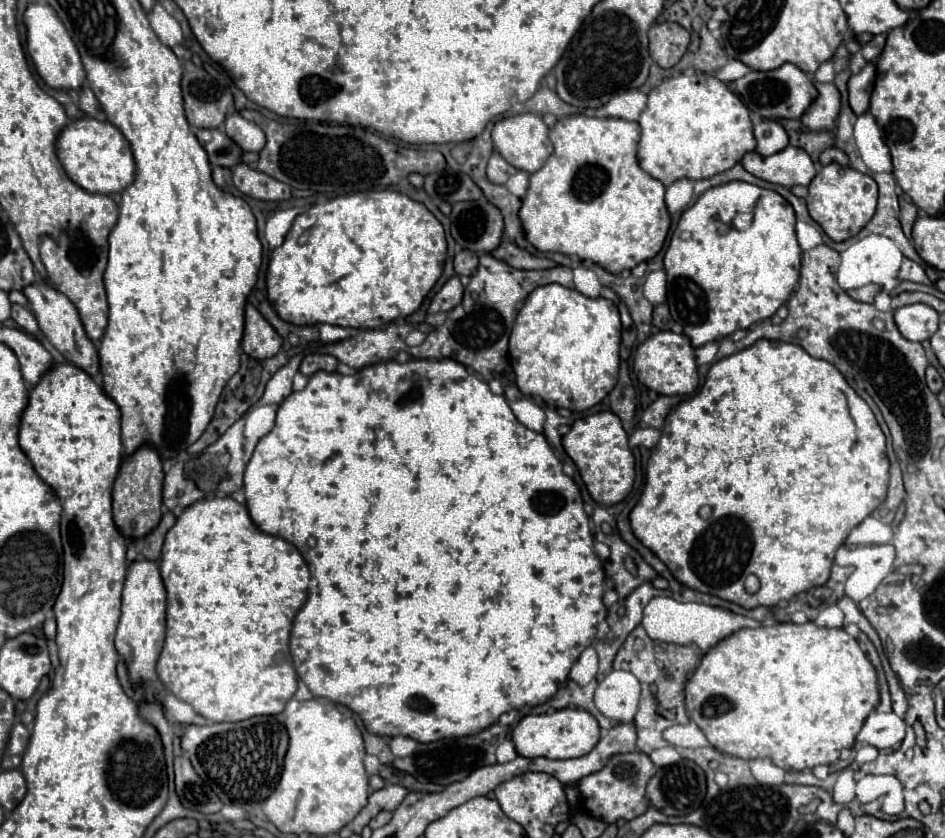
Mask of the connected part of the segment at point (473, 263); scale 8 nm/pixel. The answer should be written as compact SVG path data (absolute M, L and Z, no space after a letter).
M459 251L453 259L453 265L455 265L455 273L457 275L471 275L475 269L477 269L477 255L473 251Z

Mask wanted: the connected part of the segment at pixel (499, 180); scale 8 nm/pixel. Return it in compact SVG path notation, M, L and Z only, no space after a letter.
M493 153L491 159L489 159L489 165L487 165L487 179L491 183L497 183L497 185L503 185L517 169L511 167L499 153Z

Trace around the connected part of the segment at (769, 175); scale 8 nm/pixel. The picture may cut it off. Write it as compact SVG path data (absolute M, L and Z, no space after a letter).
M791 145L771 157L761 157L759 153L751 151L741 159L741 163L751 175L787 189L795 185L807 187L817 175L811 157L803 149Z

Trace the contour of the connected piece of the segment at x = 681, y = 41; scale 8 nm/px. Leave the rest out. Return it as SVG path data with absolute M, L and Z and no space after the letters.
M655 23L649 29L649 53L659 67L673 67L687 51L689 31L677 23Z

